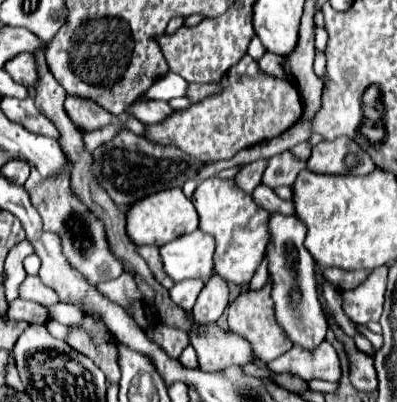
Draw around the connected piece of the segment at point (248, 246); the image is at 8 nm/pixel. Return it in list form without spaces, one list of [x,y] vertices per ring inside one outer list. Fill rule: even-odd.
[[[209,177],[193,193],[193,205],[199,213],[199,229],[213,235],[217,241],[215,249],[215,271],[223,279],[235,285],[249,283],[255,275],[263,253],[269,243],[269,217],[271,213],[259,207],[253,197],[237,187],[233,179]]]

